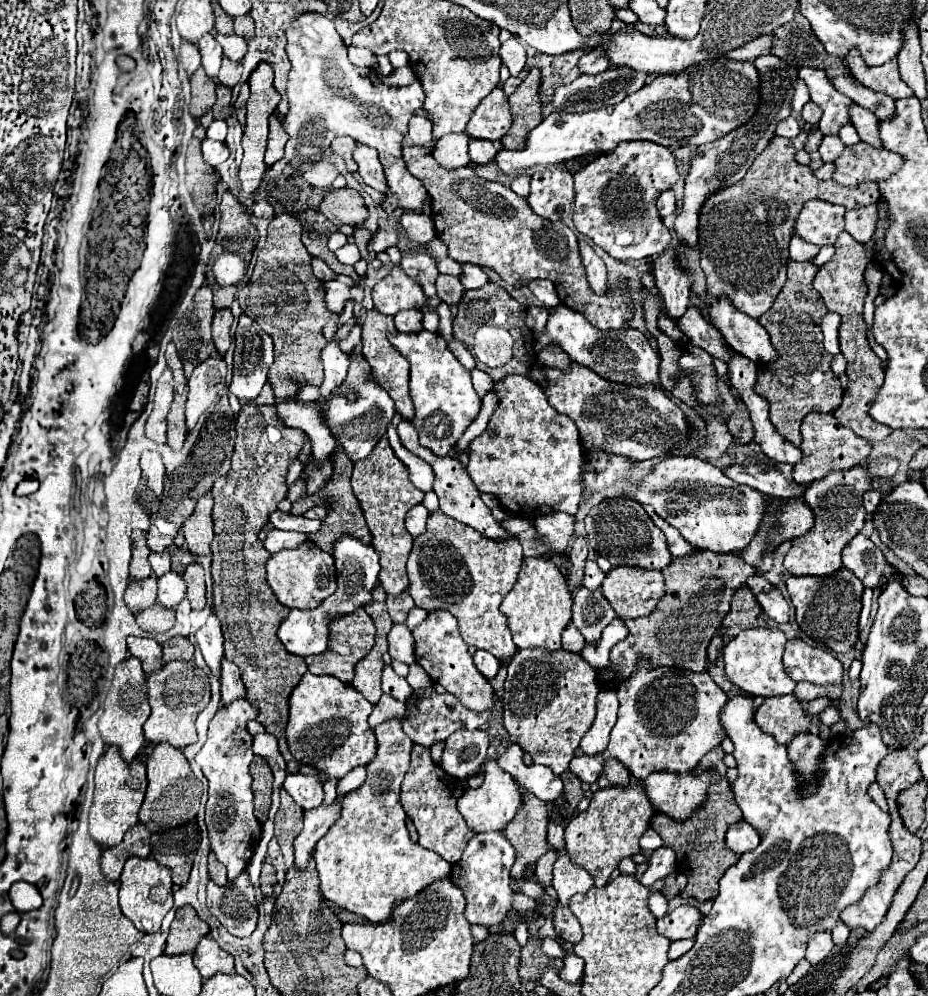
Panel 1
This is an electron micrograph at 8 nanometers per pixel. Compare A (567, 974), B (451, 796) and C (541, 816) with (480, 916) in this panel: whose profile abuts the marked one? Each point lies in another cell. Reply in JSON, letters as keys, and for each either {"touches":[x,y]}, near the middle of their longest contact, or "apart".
{"A":"apart","B":{"touches":[464,848]},"C":{"touches":[514,852]}}

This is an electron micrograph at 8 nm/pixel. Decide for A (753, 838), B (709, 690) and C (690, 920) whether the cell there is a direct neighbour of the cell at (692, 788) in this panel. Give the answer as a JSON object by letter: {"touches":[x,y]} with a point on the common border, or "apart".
{"A":"apart","B":{"touches":[669,772]},"C":"apart"}

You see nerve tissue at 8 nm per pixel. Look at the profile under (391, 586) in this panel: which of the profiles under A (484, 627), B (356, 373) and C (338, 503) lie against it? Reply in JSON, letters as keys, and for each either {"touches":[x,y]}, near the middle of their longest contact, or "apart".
{"A":{"touches":[407,559]},"B":{"touches":[371,449]},"C":{"touches":[359,504]}}

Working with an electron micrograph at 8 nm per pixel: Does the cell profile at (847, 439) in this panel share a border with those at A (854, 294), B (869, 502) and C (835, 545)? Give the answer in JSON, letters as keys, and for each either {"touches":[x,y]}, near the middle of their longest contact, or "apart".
{"A":{"touches":[849,428]},"B":"apart","C":{"touches":[834,471]}}

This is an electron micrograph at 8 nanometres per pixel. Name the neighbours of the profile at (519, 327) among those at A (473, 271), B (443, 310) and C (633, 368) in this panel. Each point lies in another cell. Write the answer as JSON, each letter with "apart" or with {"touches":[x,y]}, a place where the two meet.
{"A":{"touches":[476,288]},"B":{"touches":[452,327]},"C":{"touches":[533,345]}}

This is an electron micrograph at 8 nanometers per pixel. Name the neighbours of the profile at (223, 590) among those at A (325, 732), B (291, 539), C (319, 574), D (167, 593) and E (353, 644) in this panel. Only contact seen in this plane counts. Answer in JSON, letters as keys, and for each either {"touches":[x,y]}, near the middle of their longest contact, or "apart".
{"A":{"touches":[287,722]},"B":{"touches":[265,549]},"C":{"touches":[271,587]},"D":"apart","E":{"touches":[306,663]}}

